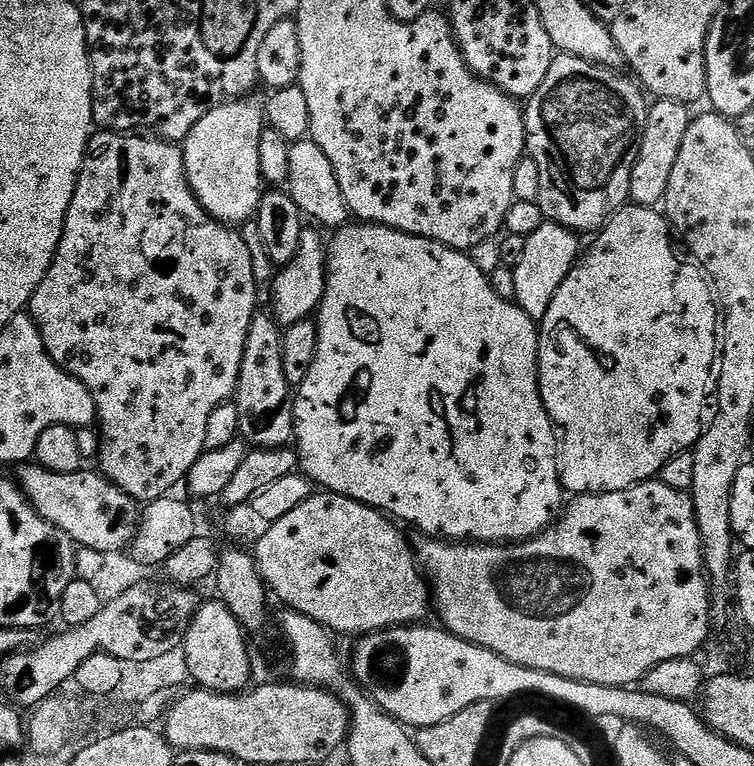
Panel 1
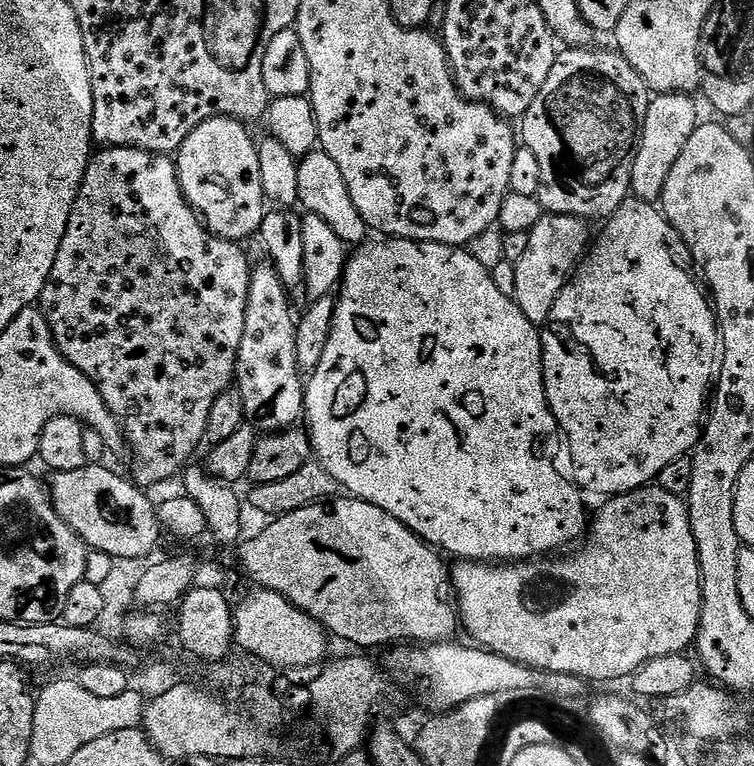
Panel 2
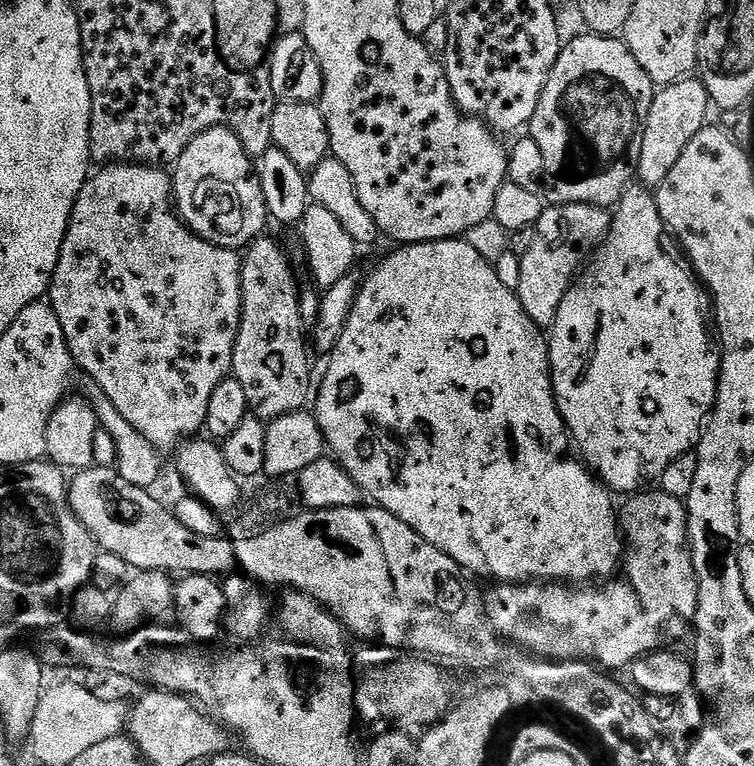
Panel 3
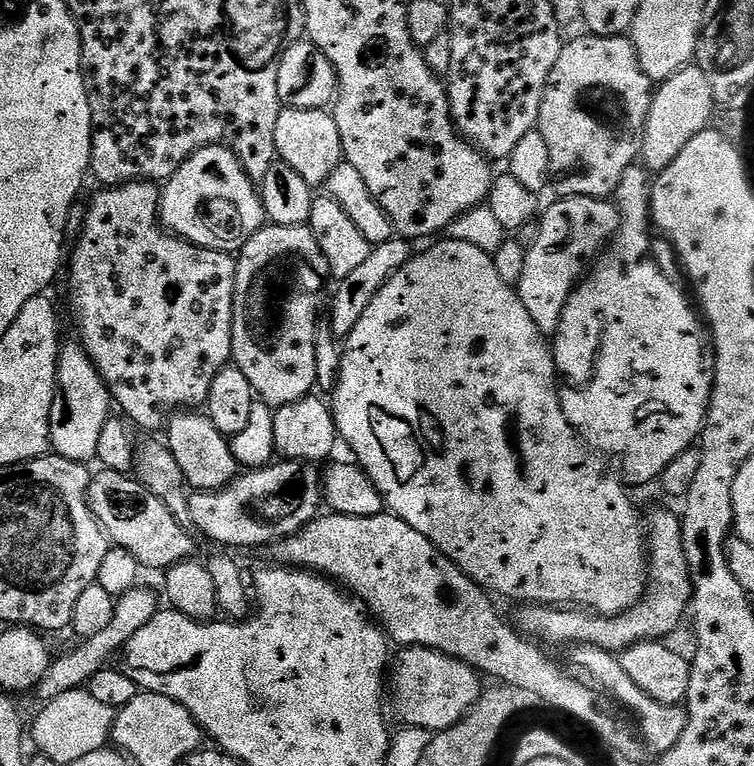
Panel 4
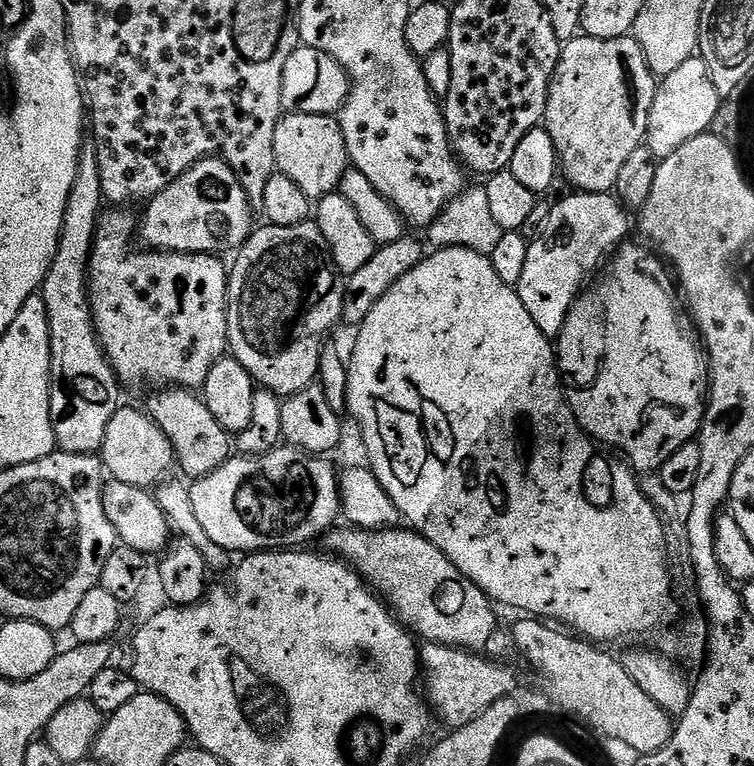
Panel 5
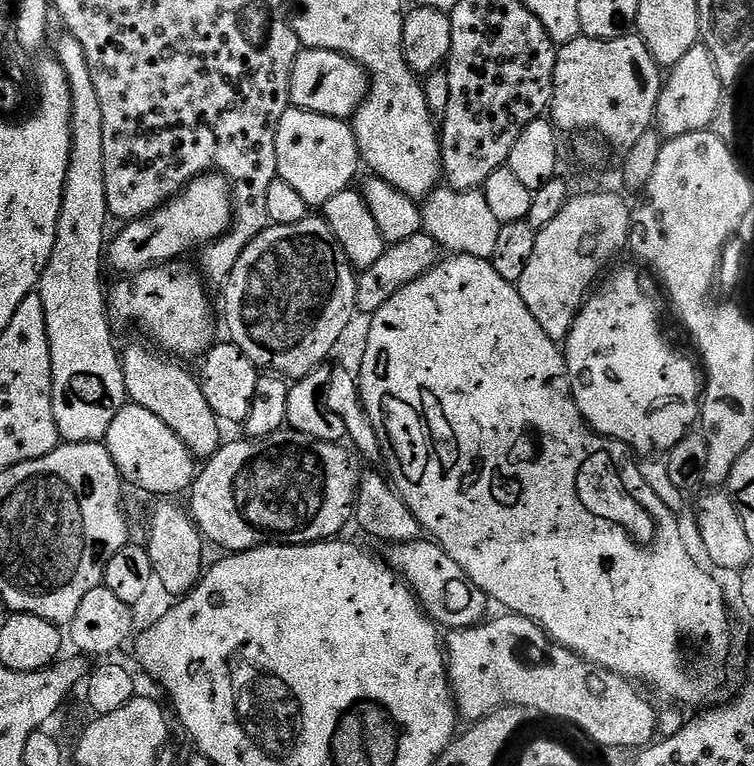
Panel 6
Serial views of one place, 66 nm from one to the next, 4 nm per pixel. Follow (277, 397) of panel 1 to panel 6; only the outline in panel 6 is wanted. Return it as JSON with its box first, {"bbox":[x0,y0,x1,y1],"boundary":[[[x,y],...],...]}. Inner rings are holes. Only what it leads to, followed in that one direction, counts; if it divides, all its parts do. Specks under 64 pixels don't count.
{"bbox":[222,214,357,382],"boundary":[[[310,214],[302,222],[294,222],[294,226],[282,226],[281,224],[272,224],[264,229],[262,234],[258,234],[258,238],[254,238],[254,242],[250,242],[250,246],[246,246],[246,250],[242,254],[242,258],[238,258],[238,262],[234,262],[234,270],[230,274],[228,283],[223,285],[224,292],[224,320],[222,316],[222,324],[228,327],[231,343],[237,344],[242,350],[242,354],[246,354],[246,358],[250,358],[250,362],[256,364],[257,369],[263,370],[268,374],[275,374],[279,377],[287,378],[289,381],[295,382],[301,376],[308,376],[315,368],[321,367],[325,363],[324,359],[331,354],[336,348],[336,343],[344,336],[344,331],[352,324],[352,316],[357,315],[356,311],[356,277],[357,269],[346,258],[346,254],[342,250],[342,246],[338,246],[338,242],[334,238],[334,234],[330,230],[330,226],[319,215]]]}

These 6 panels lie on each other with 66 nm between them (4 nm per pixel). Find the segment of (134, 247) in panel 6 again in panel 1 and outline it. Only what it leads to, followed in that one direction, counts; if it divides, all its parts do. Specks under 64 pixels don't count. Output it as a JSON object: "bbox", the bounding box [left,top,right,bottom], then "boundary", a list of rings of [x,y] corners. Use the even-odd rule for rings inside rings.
{"bbox":[182,98,266,226],"boundary":[[[241,98],[220,104],[182,142],[188,185],[198,202],[222,224],[240,226],[257,215],[266,185],[258,166],[258,142],[266,127],[264,100]]]}

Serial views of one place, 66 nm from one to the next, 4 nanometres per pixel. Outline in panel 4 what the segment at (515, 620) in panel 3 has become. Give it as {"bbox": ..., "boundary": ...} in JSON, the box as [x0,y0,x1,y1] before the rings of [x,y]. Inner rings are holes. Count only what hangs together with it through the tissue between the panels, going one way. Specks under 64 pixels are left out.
{"bbox":[519,512,692,650],"boundary":[[[656,512],[653,514],[652,524],[650,520],[646,528],[646,536],[650,541],[650,587],[645,592],[644,598],[639,600],[633,608],[628,609],[627,612],[619,612],[616,616],[602,616],[589,614],[584,610],[561,610],[556,606],[524,606],[521,607],[521,625],[519,624],[519,627],[529,637],[535,638],[540,642],[549,640],[552,644],[568,644],[567,646],[596,644],[600,648],[609,650],[623,650],[644,641],[663,641],[668,638],[664,636],[670,635],[679,626],[680,619],[683,616],[685,619],[692,603],[692,575],[686,562],[686,550],[682,542],[680,521],[681,517],[677,513],[676,516],[672,512]]]}

